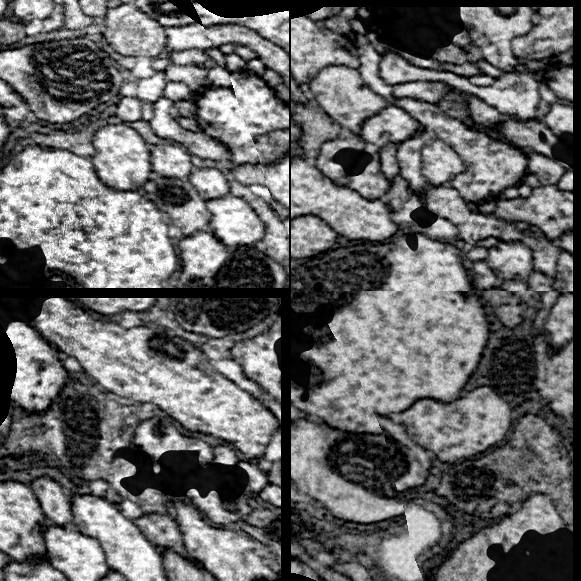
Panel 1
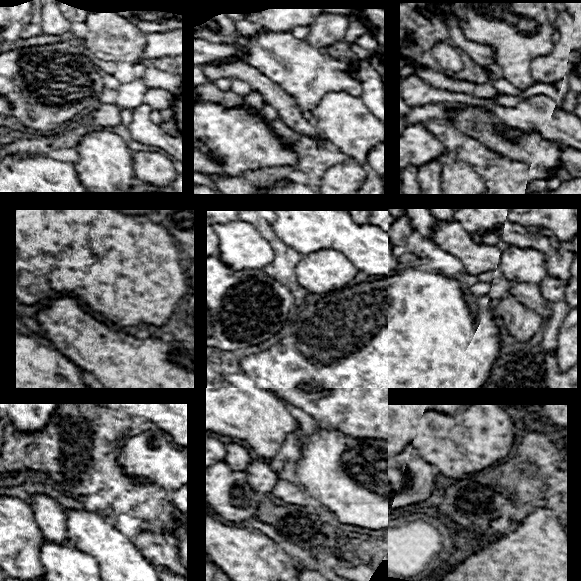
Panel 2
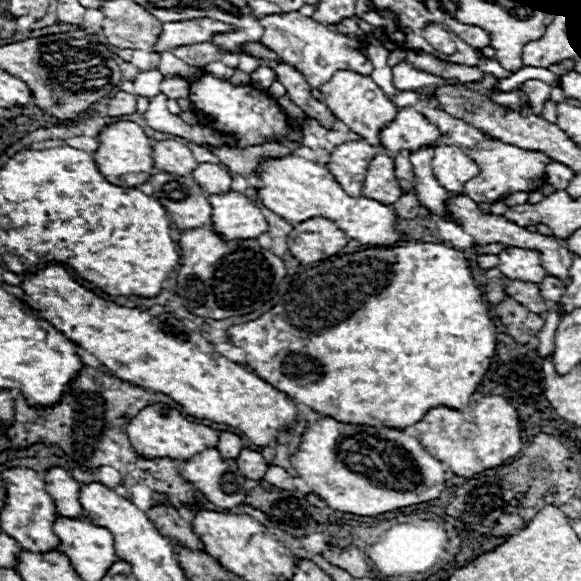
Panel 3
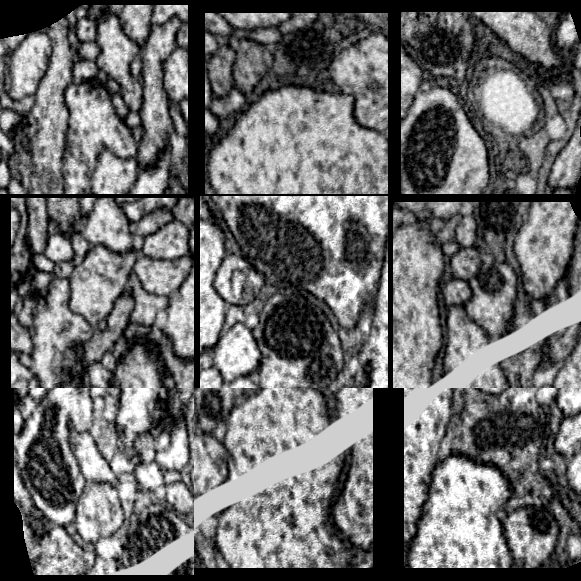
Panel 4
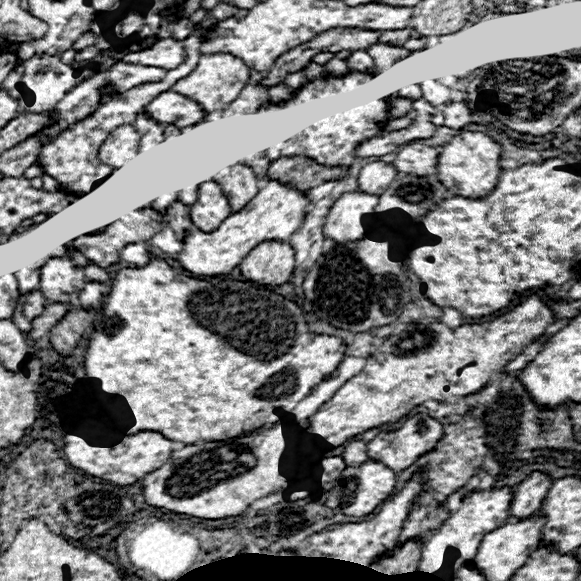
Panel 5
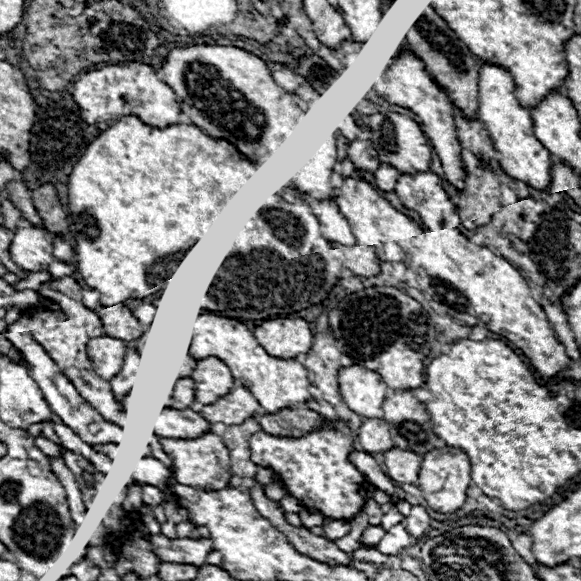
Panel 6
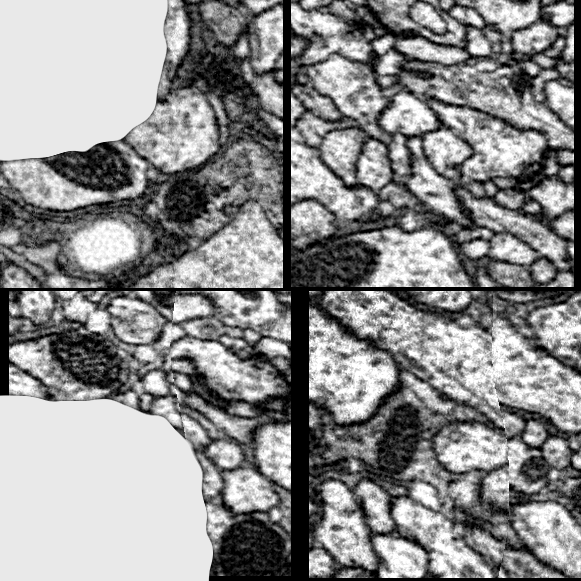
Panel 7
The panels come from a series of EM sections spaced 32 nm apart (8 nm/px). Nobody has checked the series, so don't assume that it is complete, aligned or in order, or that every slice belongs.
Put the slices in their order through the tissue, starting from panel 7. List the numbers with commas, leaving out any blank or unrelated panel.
7, 4, 3, 2, 1, 5, 6

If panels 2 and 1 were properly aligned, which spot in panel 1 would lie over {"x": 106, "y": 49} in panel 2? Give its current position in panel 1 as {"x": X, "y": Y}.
{"x": 125, "y": 44}

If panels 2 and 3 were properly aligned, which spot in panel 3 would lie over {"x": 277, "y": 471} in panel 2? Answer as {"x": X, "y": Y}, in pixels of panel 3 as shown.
{"x": 270, "y": 457}

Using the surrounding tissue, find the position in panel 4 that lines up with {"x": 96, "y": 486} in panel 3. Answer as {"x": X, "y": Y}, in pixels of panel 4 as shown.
{"x": 558, "y": 402}

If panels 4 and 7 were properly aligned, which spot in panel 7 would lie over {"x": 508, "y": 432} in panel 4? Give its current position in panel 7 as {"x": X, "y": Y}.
{"x": 395, "y": 437}

